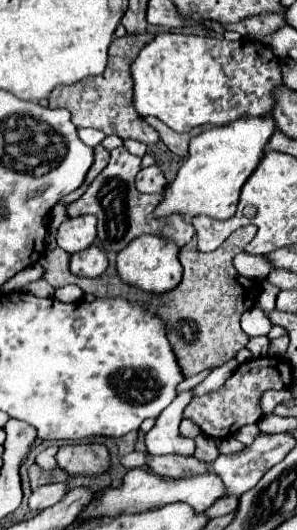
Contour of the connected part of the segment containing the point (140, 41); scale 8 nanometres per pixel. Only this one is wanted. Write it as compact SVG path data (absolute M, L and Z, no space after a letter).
M125 35L111 43L109 63L105 73L97 77L85 77L77 85L61 85L49 95L49 107L69 109L71 121L77 129L93 127L105 135L119 135L121 139L137 139L141 143L157 143L159 133L133 109L133 79L129 77L129 65L137 59L137 53L153 39L153 35Z

